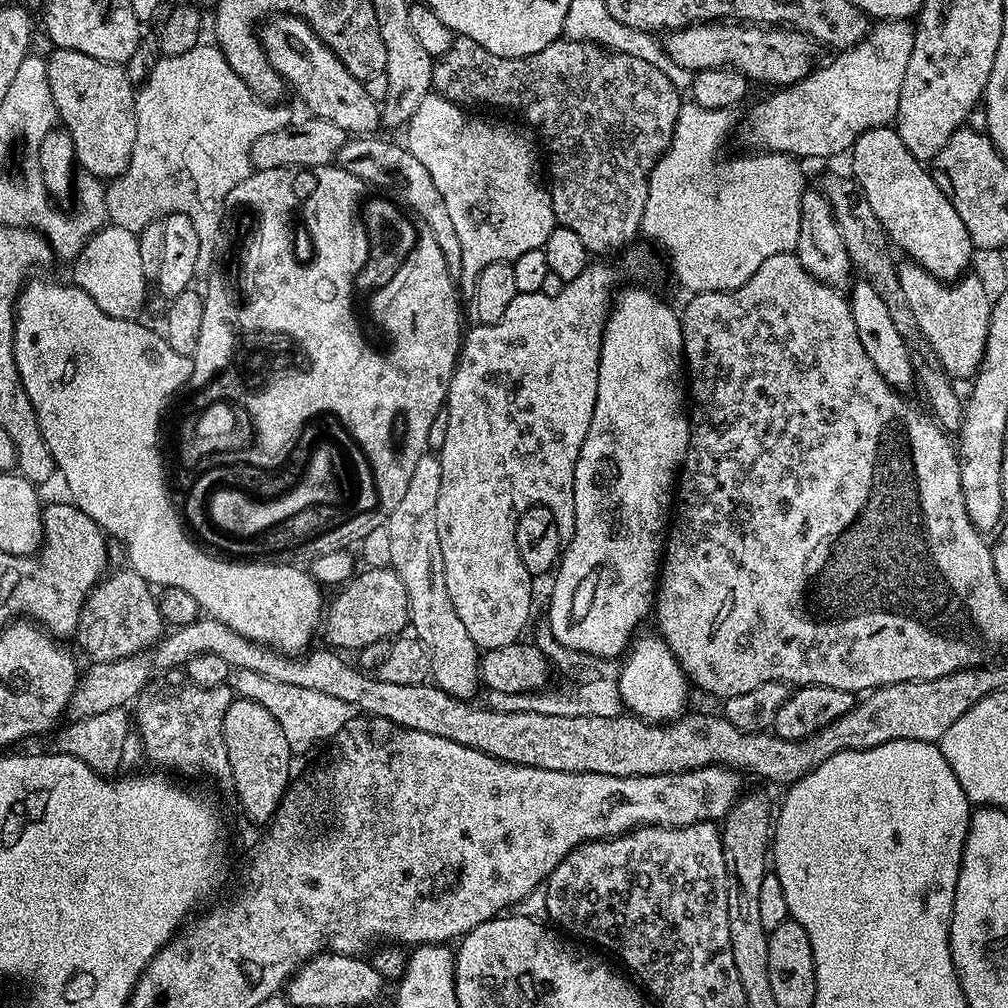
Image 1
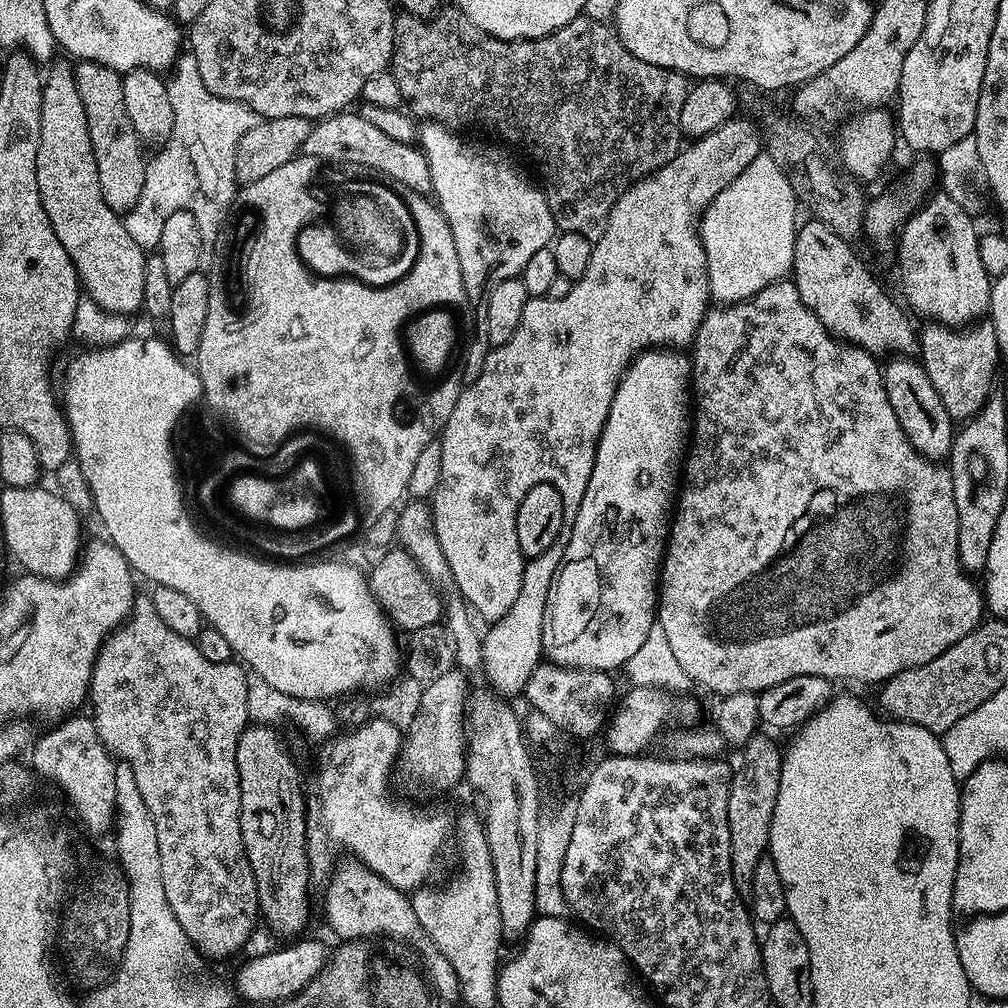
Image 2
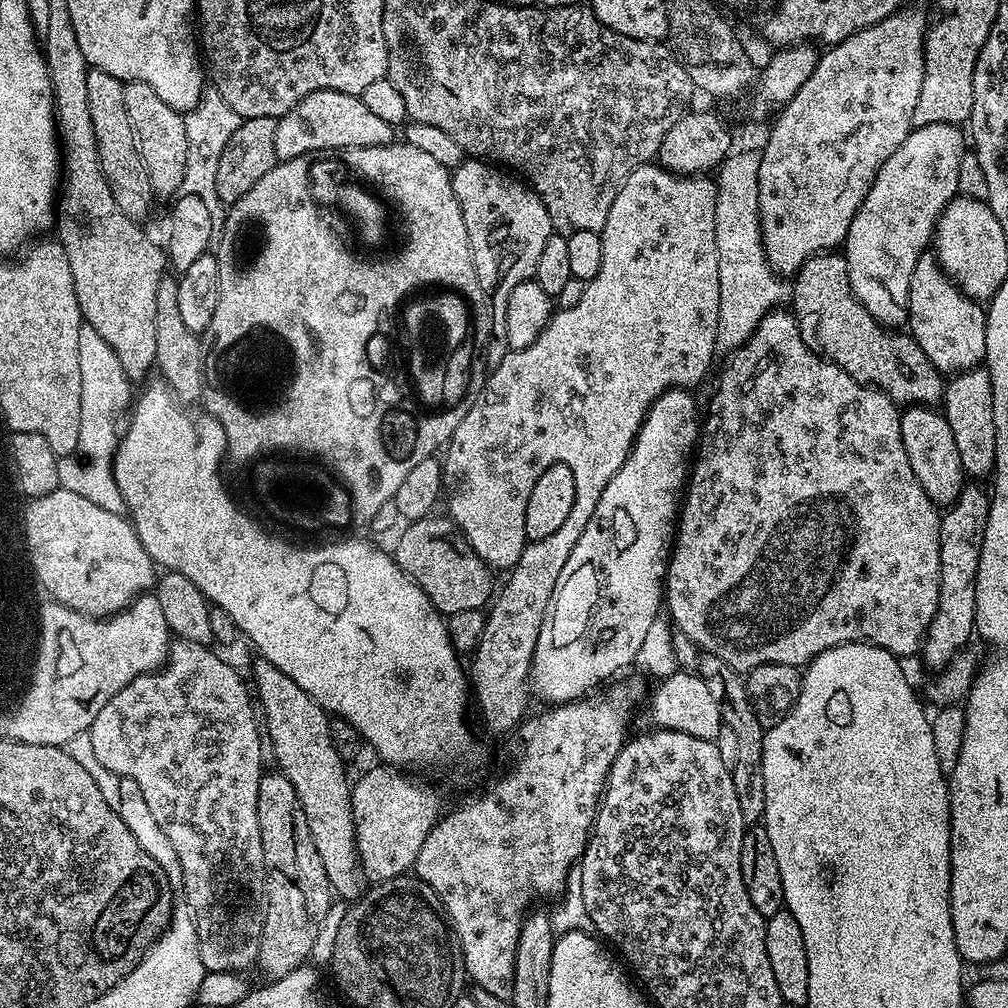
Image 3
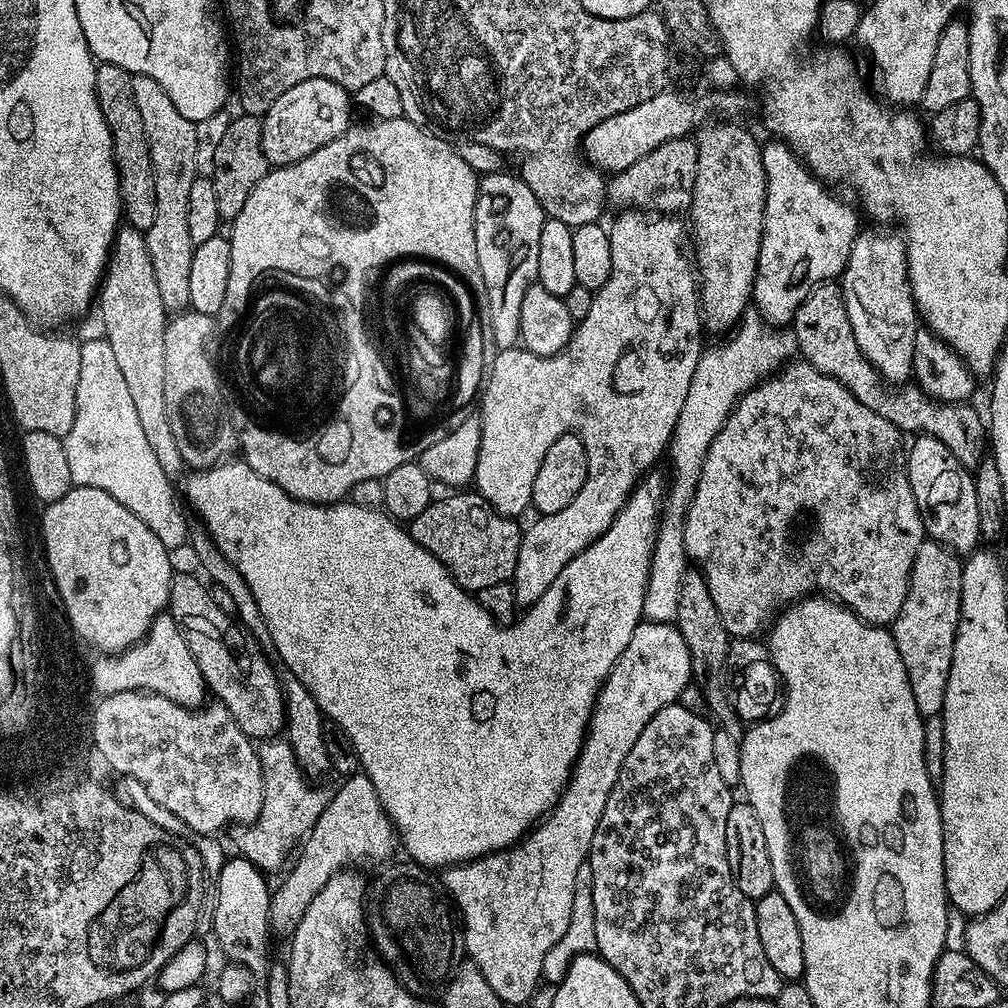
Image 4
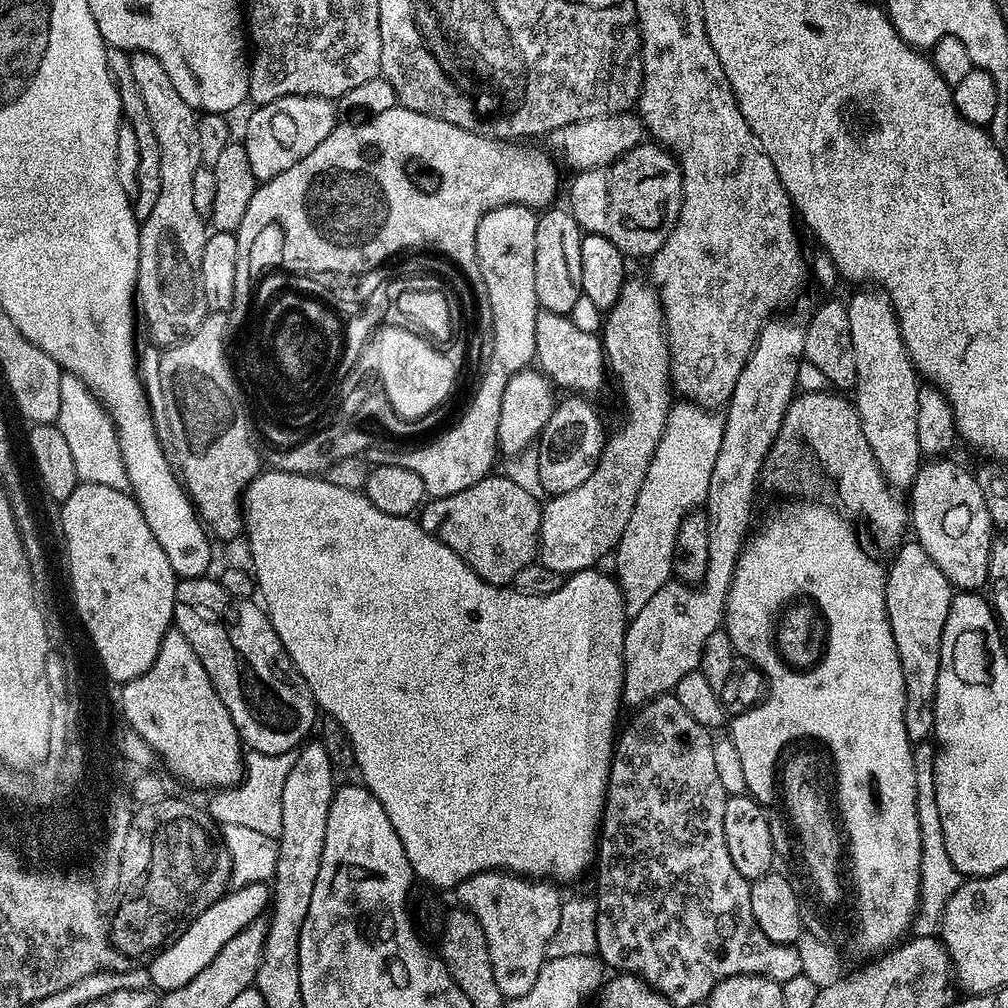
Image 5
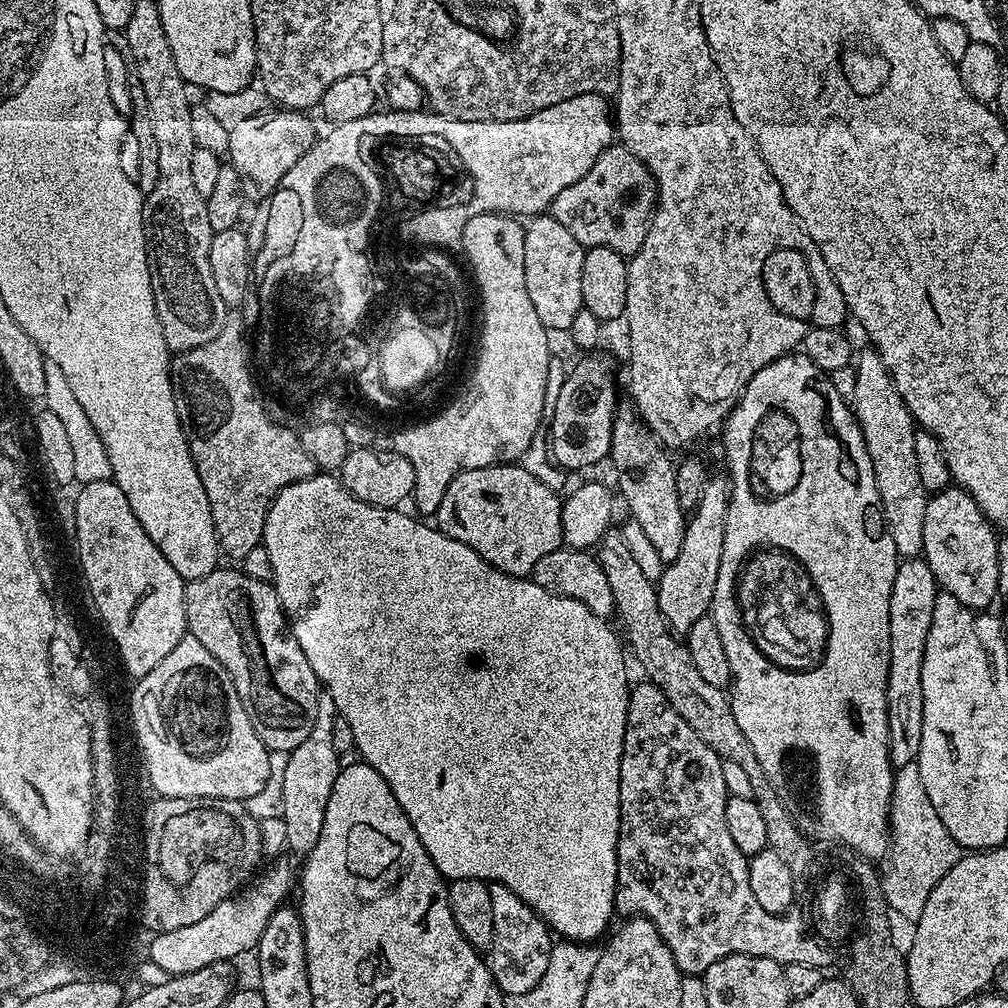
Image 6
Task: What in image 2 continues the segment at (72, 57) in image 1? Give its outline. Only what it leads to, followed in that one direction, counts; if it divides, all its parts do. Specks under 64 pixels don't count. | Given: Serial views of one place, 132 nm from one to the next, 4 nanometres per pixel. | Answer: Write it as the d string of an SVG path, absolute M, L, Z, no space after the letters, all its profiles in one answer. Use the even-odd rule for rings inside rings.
M89 60L79 61L75 70L78 94L86 109L86 124L90 126L90 146L94 146L94 162L98 162L98 184L102 186L102 198L106 198L106 206L110 206L110 210L121 214L129 212L142 195L142 182L146 182L146 155L140 149L142 141L134 130L134 122L130 122L130 114L126 114L126 101L122 99L124 77L113 68Z

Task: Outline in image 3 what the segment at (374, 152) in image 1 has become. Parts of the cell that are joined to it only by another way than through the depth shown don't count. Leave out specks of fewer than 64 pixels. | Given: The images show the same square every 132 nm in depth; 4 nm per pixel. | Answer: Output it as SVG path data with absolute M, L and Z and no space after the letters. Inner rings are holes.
M318 90L311 92L302 102L276 121L274 130L274 150L277 161L293 160L299 156L328 154L337 148L377 148L393 143L393 125L382 122L366 107L359 96L351 96L338 90Z

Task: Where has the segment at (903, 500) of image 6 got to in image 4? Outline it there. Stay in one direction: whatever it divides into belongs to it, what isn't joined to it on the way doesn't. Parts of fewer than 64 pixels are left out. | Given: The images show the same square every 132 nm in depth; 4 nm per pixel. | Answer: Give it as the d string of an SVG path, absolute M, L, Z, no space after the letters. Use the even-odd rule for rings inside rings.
M865 227L856 237L854 246L850 250L848 264L844 267L842 287L846 314L850 318L850 330L854 330L854 342L858 342L862 354L866 354L868 361L880 371L881 376L889 384L900 386L912 376L914 338L918 327L916 303L908 281L908 255L904 252L904 237L899 231L879 232L876 229L879 227L868 227Z

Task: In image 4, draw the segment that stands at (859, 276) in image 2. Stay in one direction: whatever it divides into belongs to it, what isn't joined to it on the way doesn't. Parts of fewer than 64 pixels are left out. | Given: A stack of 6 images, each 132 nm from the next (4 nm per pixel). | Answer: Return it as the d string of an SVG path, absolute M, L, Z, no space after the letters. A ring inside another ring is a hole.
M839 283L817 284L796 311L796 318L790 327L796 333L799 355L807 364L842 382L842 386L846 386L846 390L862 402L862 406L870 406L874 414L882 414L882 418L899 428L901 433L912 432L938 438L938 442L942 442L942 446L946 446L946 450L950 450L950 454L954 454L954 458L958 458L958 462L969 470L975 470L986 459L986 441L990 432L985 417L983 420L971 408L971 403L943 404L940 400L931 400L912 382L893 386L868 361L866 354L862 354L858 342L854 342L854 330L850 330L844 289Z

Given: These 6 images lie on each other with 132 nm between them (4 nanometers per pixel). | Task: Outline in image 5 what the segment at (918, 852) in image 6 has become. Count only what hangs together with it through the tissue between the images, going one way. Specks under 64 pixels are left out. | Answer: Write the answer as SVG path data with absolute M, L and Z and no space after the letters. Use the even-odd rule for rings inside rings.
M918 758L915 762L916 805L918 806L919 834L922 838L922 866L920 867L920 906L913 920L912 932L915 936L933 936L939 931L940 916L960 886L964 877L950 860L942 835L942 822L938 813L937 795L934 794L932 765Z

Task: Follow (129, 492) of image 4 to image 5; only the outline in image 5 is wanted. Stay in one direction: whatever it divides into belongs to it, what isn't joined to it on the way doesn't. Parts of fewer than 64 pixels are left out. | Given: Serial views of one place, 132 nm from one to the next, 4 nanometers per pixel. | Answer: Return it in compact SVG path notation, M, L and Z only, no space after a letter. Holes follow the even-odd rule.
M64 372L60 381L62 406L58 406L55 425L60 428L67 445L70 446L78 480L86 484L110 486L114 490L128 492L128 475L122 462L120 438L108 409L74 374Z

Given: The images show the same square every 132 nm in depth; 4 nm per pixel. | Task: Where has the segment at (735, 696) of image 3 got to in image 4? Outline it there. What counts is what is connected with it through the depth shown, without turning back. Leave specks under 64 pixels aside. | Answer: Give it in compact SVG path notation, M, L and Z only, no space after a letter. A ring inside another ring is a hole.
M689 570L682 578L682 598L678 598L678 614L674 621L680 633L686 638L686 644L692 655L692 675L704 687L704 700L708 703L711 719L728 735L738 741L743 740L745 725L732 707L730 681L728 678L728 645L730 637L722 622L722 614L718 614L718 606L714 606L714 598L710 598L710 590L706 586L706 578L699 570Z

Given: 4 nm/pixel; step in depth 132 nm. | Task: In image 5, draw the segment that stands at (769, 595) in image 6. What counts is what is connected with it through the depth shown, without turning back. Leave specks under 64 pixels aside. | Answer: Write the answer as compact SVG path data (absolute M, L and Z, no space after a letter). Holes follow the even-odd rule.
M792 592L776 612L772 612L772 628L768 628L768 644L776 652L776 668L792 672L792 676L812 676L828 664L828 652L832 652L832 620L824 612L824 604L812 596L812 592Z

